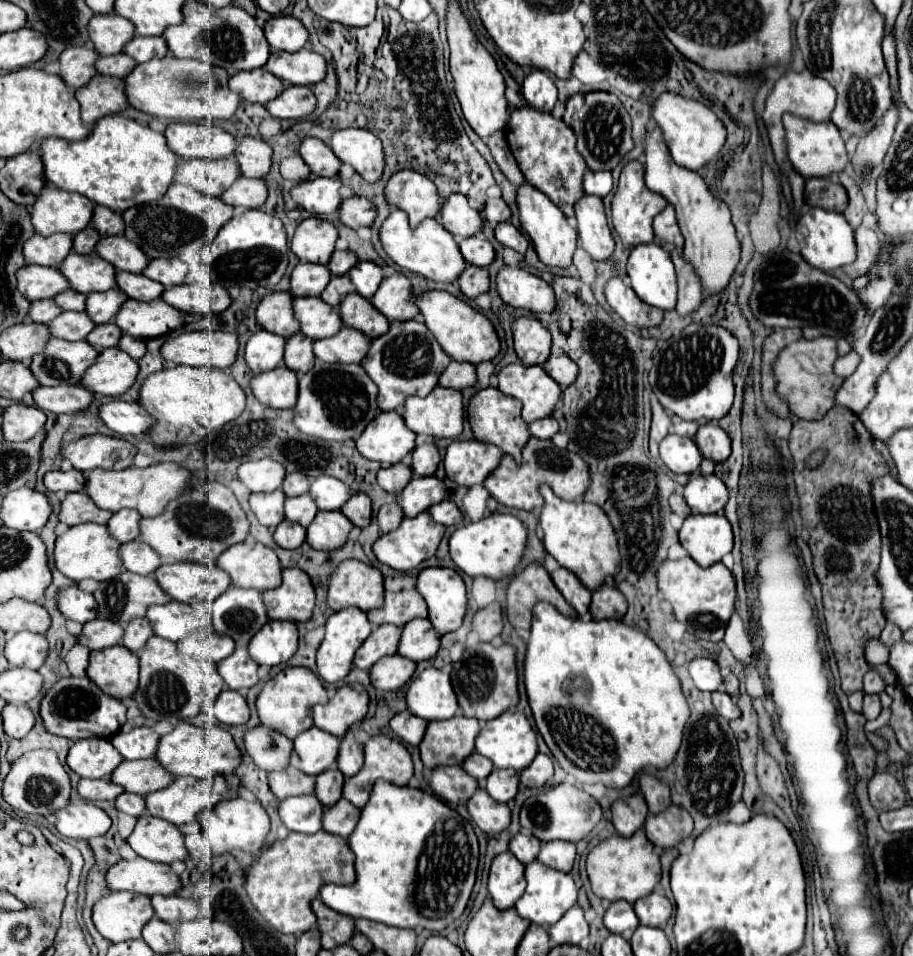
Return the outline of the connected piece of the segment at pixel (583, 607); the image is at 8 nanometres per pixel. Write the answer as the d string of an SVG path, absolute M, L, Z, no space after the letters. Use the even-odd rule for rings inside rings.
M558 567L552 573L552 581L558 587L558 591L564 595L564 599L576 609L578 617L586 617L584 613L588 613L592 593L578 581L578 577L572 571L568 571L564 567Z

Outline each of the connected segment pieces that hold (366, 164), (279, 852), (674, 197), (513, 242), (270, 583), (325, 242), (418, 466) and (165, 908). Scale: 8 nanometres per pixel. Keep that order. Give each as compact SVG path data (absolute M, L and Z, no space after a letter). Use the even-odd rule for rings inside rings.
M338 129L332 135L330 149L342 163L350 163L368 183L380 179L384 169L382 143L368 129Z
M318 831L316 835L290 833L284 841L274 841L266 853L246 871L244 889L258 913L280 933L300 935L316 923L310 901L318 897L324 883L348 885L356 879L354 857L346 839Z
M654 125L652 131L646 131L644 155L646 155L646 187L650 191L660 193L674 205L678 225L686 239L684 257L692 261L696 273L702 279L702 287L708 289L706 293L708 295L718 293L720 289L724 289L724 285L728 285L730 275L734 273L734 267L738 265L740 259L740 243L730 219L728 205L708 189L706 181L696 171L688 171L672 161L670 151L662 137L662 129L658 125Z
M512 223L498 225L498 227L494 229L494 233L496 233L496 239L498 239L504 247L510 247L510 249L514 249L514 251L520 253L520 255L526 253L528 241L526 241L526 237L524 237Z
M242 541L218 557L218 567L226 571L234 587L256 589L260 593L280 585L280 565L272 549L258 541Z
M310 217L298 223L290 249L300 261L326 265L334 251L336 239L338 231L332 223L322 217Z
M434 443L420 445L412 451L412 471L420 477L434 475L438 463L440 463L440 453Z
M152 895L150 901L152 901L154 915L162 921L168 921L170 925L178 925L182 921L190 921L200 915L200 911L192 899L184 899L178 895L170 895L170 897Z

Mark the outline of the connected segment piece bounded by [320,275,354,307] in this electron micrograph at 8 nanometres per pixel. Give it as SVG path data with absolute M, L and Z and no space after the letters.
M346 275L346 277L332 277L332 281L328 283L328 287L322 291L322 299L328 303L328 305L332 305L332 307L336 307L336 305L340 305L340 301L348 295L348 293L352 293L354 289L352 289L352 281L350 281L350 277Z

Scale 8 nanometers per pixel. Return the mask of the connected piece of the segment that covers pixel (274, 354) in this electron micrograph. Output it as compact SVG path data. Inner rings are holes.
M264 329L252 333L244 349L244 359L248 367L254 373L262 373L262 371L280 367L282 355L284 355L284 341L286 339L274 333L266 333Z

